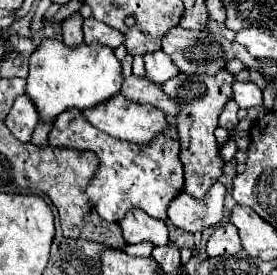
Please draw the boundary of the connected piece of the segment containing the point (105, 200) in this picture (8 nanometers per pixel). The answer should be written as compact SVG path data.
M79 110L63 112L49 132L49 146L89 150L99 158L99 170L95 180L89 184L87 194L99 216L107 222L119 222L129 208L139 206L149 216L167 220L169 202L183 190L183 166L179 162L179 142L159 134L149 146L137 146L105 136L101 130L91 126Z

